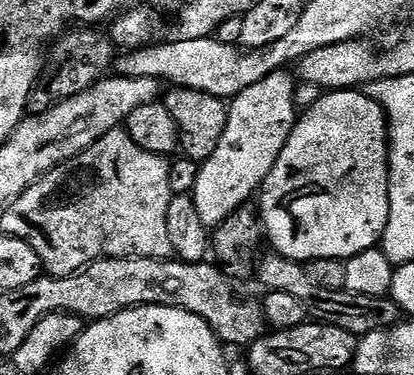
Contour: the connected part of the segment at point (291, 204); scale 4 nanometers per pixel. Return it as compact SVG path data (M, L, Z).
M335 89L321 94L322 97L306 114L299 116L294 122L292 135L288 135L288 143L284 151L276 159L272 171L266 177L260 190L262 205L260 204L260 220L264 226L265 236L268 241L274 244L273 252L275 254L287 257L289 261L305 263L312 259L336 259L337 261L349 259L346 261L346 270L344 271L344 283L349 293L356 295L372 295L373 297L385 297L392 287L395 265L382 254L381 248L375 247L381 242L382 233L388 223L388 211L390 210L390 131L386 124L386 113L368 94L358 89Z

